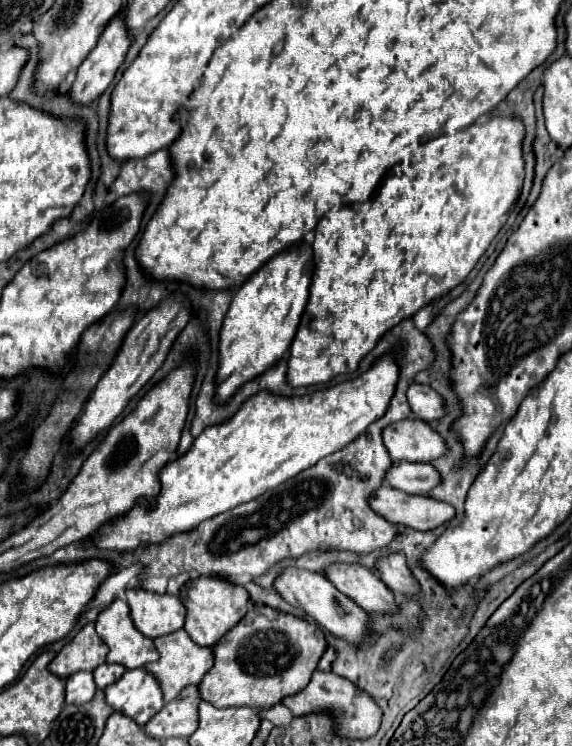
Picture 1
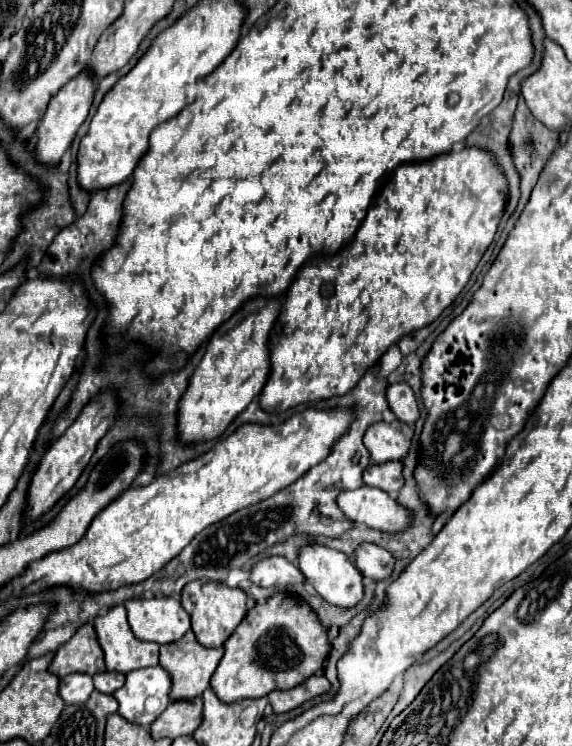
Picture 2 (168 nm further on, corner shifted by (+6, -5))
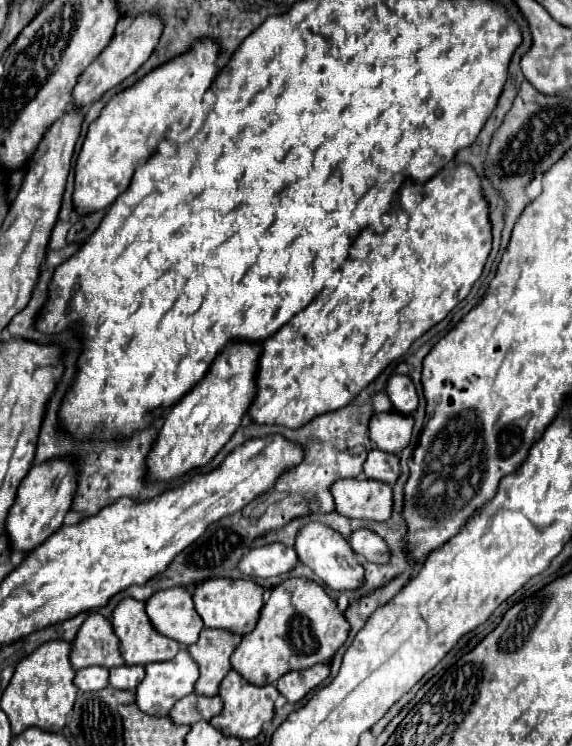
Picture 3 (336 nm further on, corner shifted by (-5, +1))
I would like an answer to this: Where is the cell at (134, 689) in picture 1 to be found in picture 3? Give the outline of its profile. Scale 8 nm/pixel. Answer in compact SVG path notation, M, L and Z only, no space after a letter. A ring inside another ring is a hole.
M181 650L173 660L167 660L163 664L147 664L145 668L145 678L143 682L135 688L135 696L137 696L137 706L151 716L167 716L169 710L173 708L173 704L177 700L181 700L183 696L193 692L193 684L199 678L199 670L197 664L193 662L193 658Z

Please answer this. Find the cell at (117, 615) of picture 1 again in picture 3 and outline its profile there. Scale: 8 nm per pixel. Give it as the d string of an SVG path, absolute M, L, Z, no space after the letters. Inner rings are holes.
M125 598L119 602L119 606L113 610L113 618L111 618L113 630L119 638L119 650L121 656L125 660L125 664L151 664L151 662L165 662L171 660L181 648L179 642L161 636L153 626L151 620L147 620L147 612L145 612L145 604L135 600L135 598Z

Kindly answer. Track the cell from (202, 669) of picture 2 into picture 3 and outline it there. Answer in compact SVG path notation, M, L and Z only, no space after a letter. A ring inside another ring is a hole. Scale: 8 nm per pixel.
M203 628L199 640L189 646L181 646L191 652L191 658L199 666L199 680L195 682L195 692L201 696L215 696L219 690L219 682L231 670L229 656L241 642L241 636Z

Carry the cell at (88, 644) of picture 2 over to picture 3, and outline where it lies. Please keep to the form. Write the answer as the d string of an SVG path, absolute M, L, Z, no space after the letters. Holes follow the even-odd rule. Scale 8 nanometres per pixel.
M91 614L79 628L73 650L71 650L71 666L75 670L87 666L103 666L113 668L125 664L119 654L117 636L113 632L111 622L101 614Z

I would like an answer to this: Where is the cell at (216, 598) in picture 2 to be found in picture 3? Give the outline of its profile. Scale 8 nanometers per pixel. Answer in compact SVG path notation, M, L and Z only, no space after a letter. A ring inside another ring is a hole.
M213 578L195 588L193 600L195 600L195 610L199 612L207 628L219 628L243 636L249 634L257 624L257 616L263 606L263 588L251 580Z

